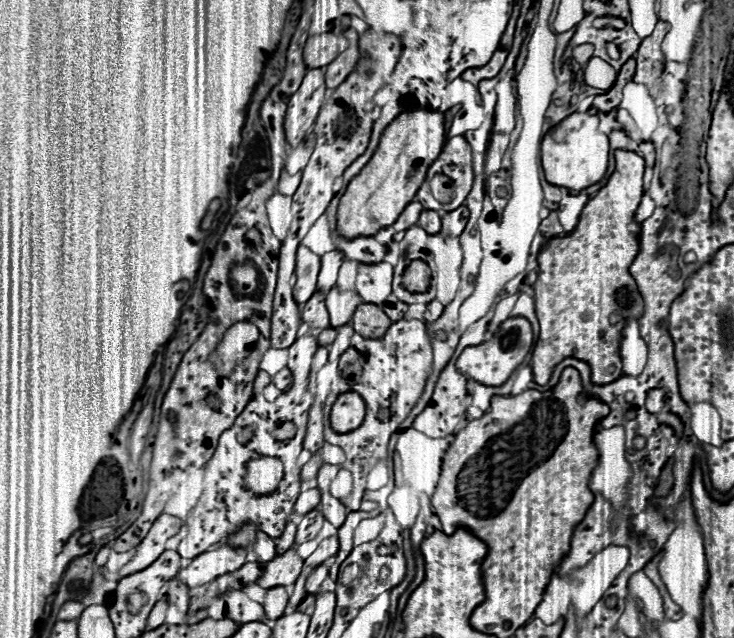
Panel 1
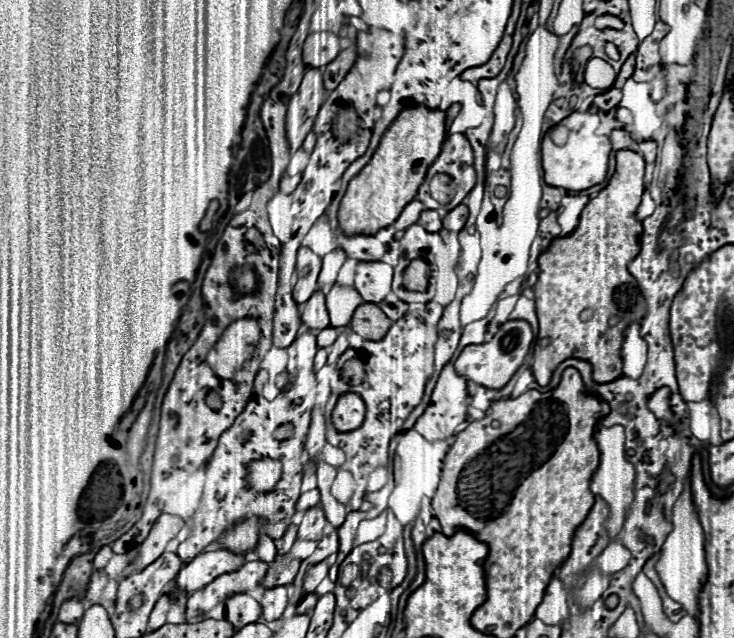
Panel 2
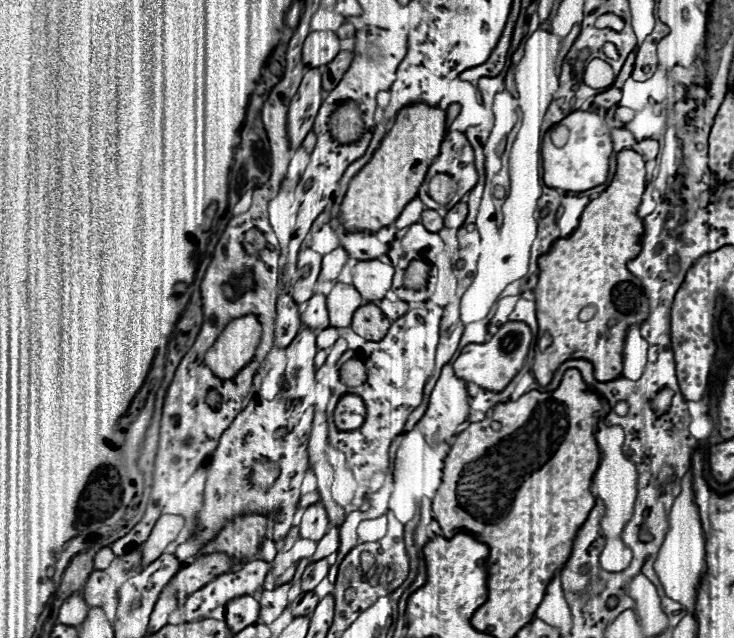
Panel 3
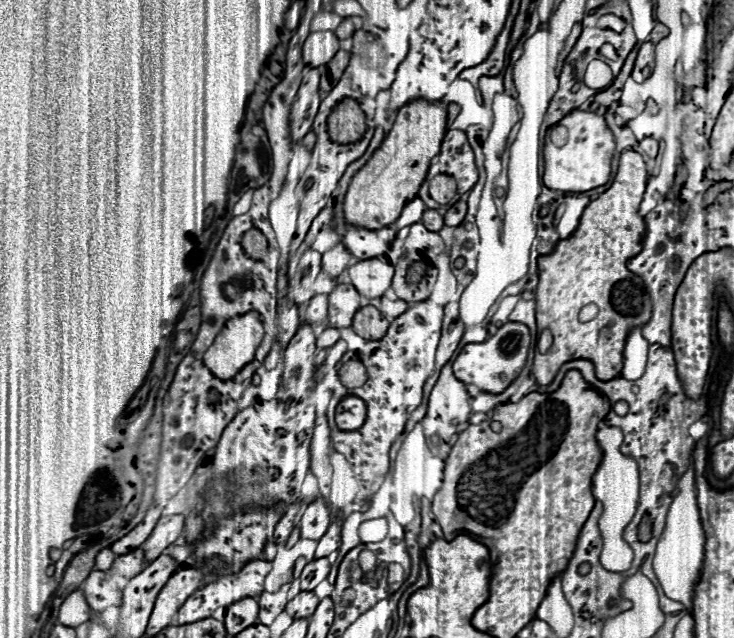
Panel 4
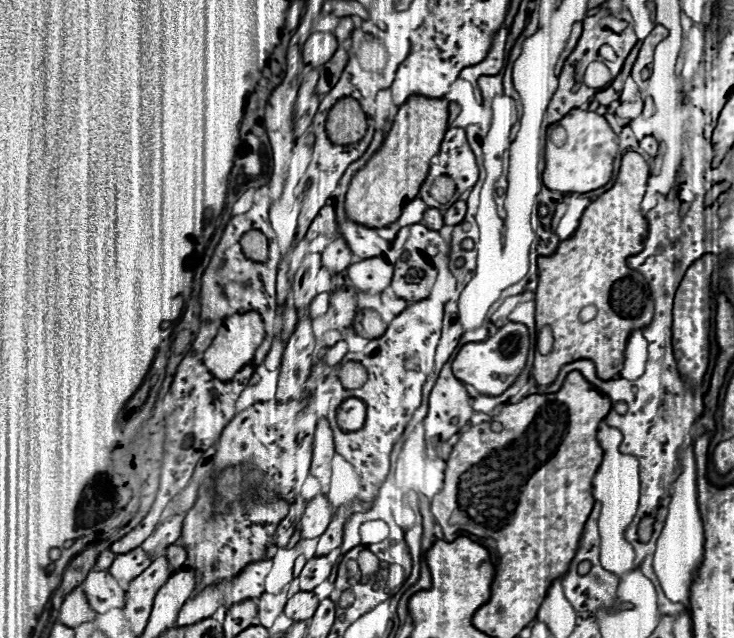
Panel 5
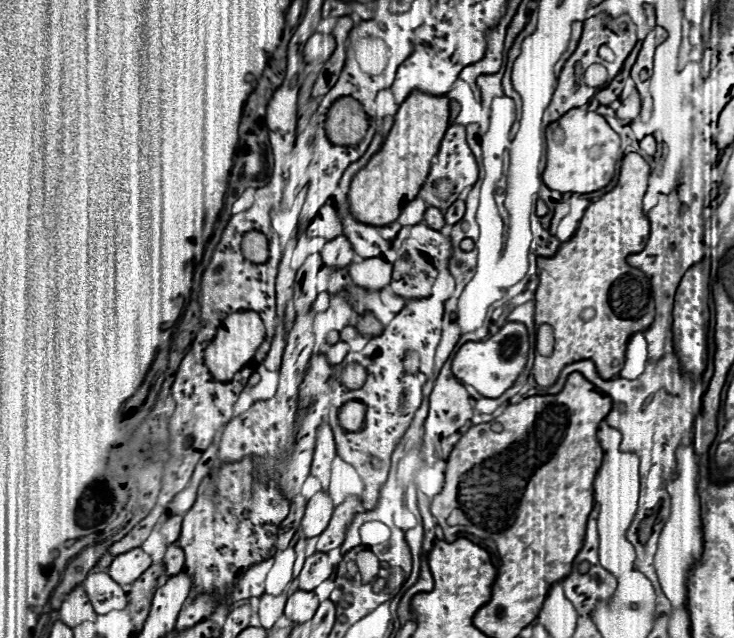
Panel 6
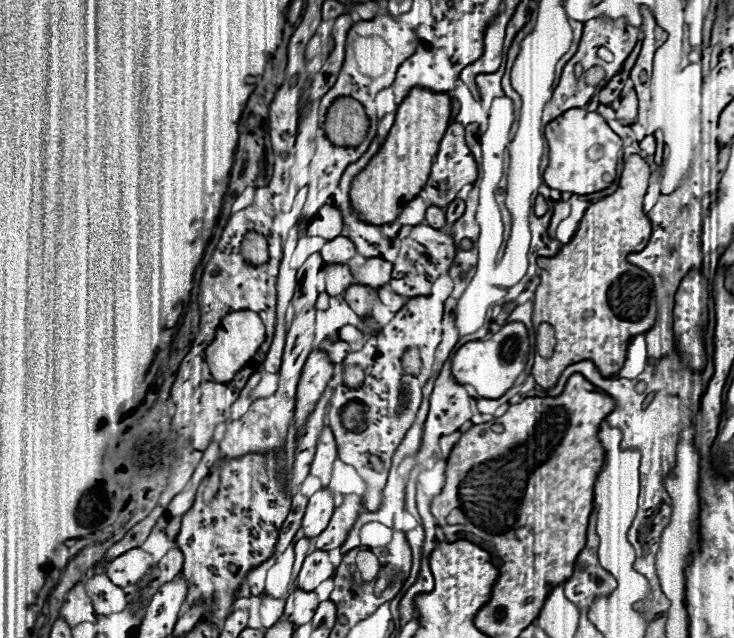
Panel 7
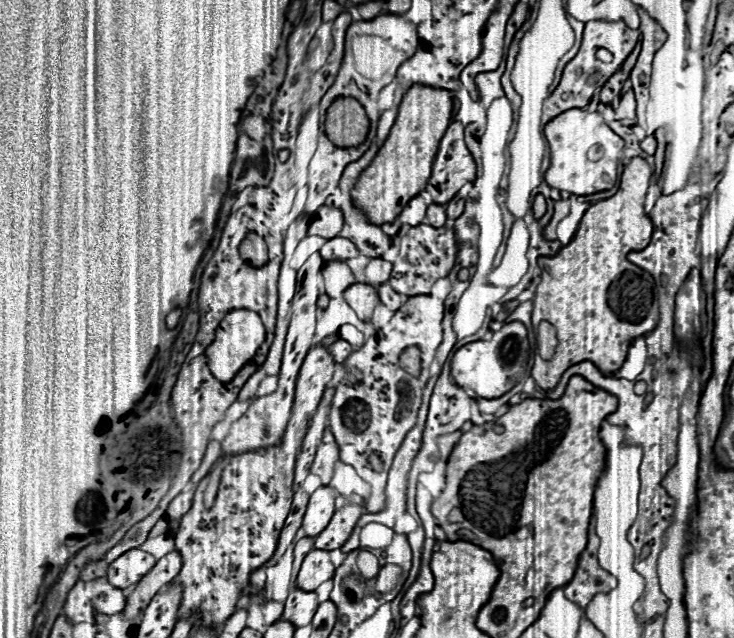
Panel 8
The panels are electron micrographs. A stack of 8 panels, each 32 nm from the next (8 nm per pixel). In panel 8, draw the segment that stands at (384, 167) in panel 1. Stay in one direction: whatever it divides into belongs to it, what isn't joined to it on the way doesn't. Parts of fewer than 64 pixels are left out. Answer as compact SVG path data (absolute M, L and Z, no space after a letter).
M414 84L402 98L396 122L384 142L384 146L378 150L374 160L364 168L364 172L358 176L354 190L352 190L352 202L358 210L364 212L364 216L372 224L388 224L392 222L404 206L418 196L428 184L430 168L434 162L434 156L438 152L440 140L450 124L452 118L452 96L450 92L436 90L436 88L424 88L420 84Z

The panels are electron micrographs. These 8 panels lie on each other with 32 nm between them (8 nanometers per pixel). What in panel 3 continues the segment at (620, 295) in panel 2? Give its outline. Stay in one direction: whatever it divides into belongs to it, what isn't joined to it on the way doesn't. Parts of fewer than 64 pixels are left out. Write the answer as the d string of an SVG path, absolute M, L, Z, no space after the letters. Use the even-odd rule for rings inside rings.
M620 150L618 152L618 168L610 182L610 186L600 192L598 198L594 198L582 212L578 228L568 238L558 238L552 248L538 258L540 278L534 288L536 294L536 314L538 314L538 328L540 336L550 334L552 344L534 356L534 378L540 386L550 384L552 374L564 360L588 360L594 366L594 378L598 382L610 382L620 378L622 374L622 346L626 338L626 330L632 324L642 324L648 318L648 300L640 290L640 284L636 276L632 276L626 268L630 260L634 260L640 252L640 236L644 234L642 220L636 216L636 210L640 206L644 188L646 188L646 170L644 170L644 158L634 150ZM586 306L596 306L596 314L588 322L580 322L578 314Z

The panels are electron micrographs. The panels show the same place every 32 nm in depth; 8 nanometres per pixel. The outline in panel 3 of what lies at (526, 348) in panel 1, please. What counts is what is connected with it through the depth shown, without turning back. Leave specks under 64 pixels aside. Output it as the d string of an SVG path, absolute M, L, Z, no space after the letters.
M506 322L500 326L500 330L494 334L490 342L464 346L458 360L454 362L454 368L458 370L458 376L464 378L466 382L474 382L484 390L500 392L522 368L524 358L530 350L530 342L532 342L532 332L526 322Z

